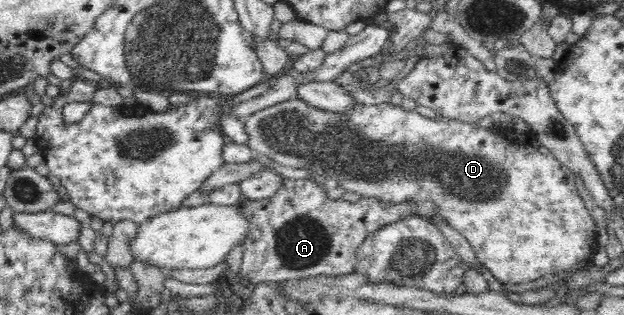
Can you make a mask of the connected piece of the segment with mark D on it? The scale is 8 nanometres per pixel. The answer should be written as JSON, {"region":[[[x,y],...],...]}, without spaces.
{"region":[[[299,98],[284,101],[253,113],[243,121],[243,124],[249,137],[247,145],[259,157],[265,154],[287,167],[294,167],[295,169],[305,167],[311,171],[313,178],[319,180],[334,178],[339,187],[343,187],[345,191],[351,191],[351,193],[359,193],[361,197],[376,197],[383,203],[410,201],[416,207],[414,211],[417,212],[418,217],[430,220],[431,218],[439,218],[439,220],[447,222],[451,228],[460,231],[465,236],[480,263],[487,267],[493,276],[503,284],[537,281],[537,279],[553,275],[553,273],[571,271],[581,261],[585,261],[585,257],[593,254],[598,247],[597,237],[595,237],[596,225],[575,186],[574,171],[565,167],[551,150],[543,146],[533,131],[517,133],[515,129],[483,128],[477,122],[467,123],[447,119],[443,116],[435,120],[419,114],[416,110],[406,111],[402,106],[389,103],[379,105],[355,104],[351,109],[344,112],[327,112],[327,110],[317,109]]]}

